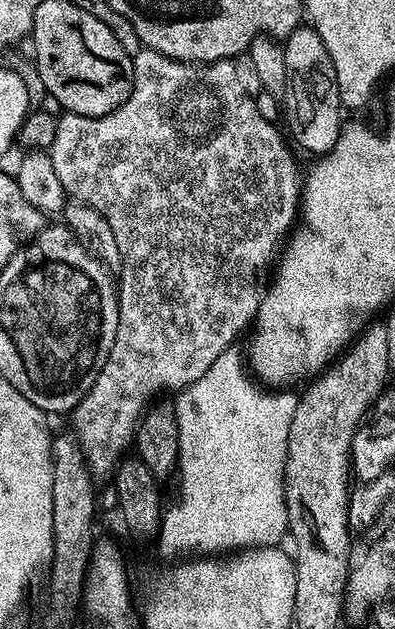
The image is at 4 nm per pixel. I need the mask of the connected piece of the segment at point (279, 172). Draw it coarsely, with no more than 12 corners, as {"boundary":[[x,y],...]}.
{"boundary":[[143,48],[47,153],[119,244],[72,410],[112,475],[261,303],[297,166],[232,58]]}

